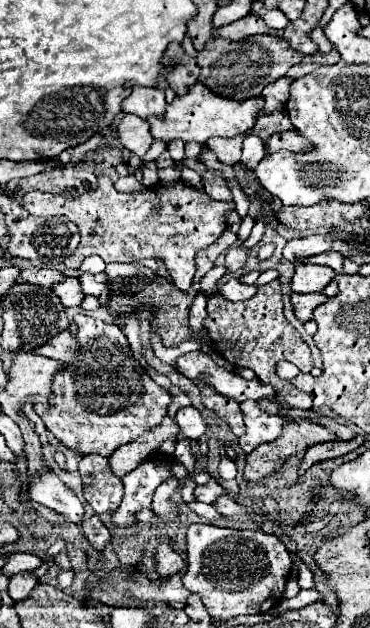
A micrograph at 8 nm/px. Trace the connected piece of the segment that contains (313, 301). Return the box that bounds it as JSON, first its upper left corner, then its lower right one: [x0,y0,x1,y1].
[292,293,328,323]

